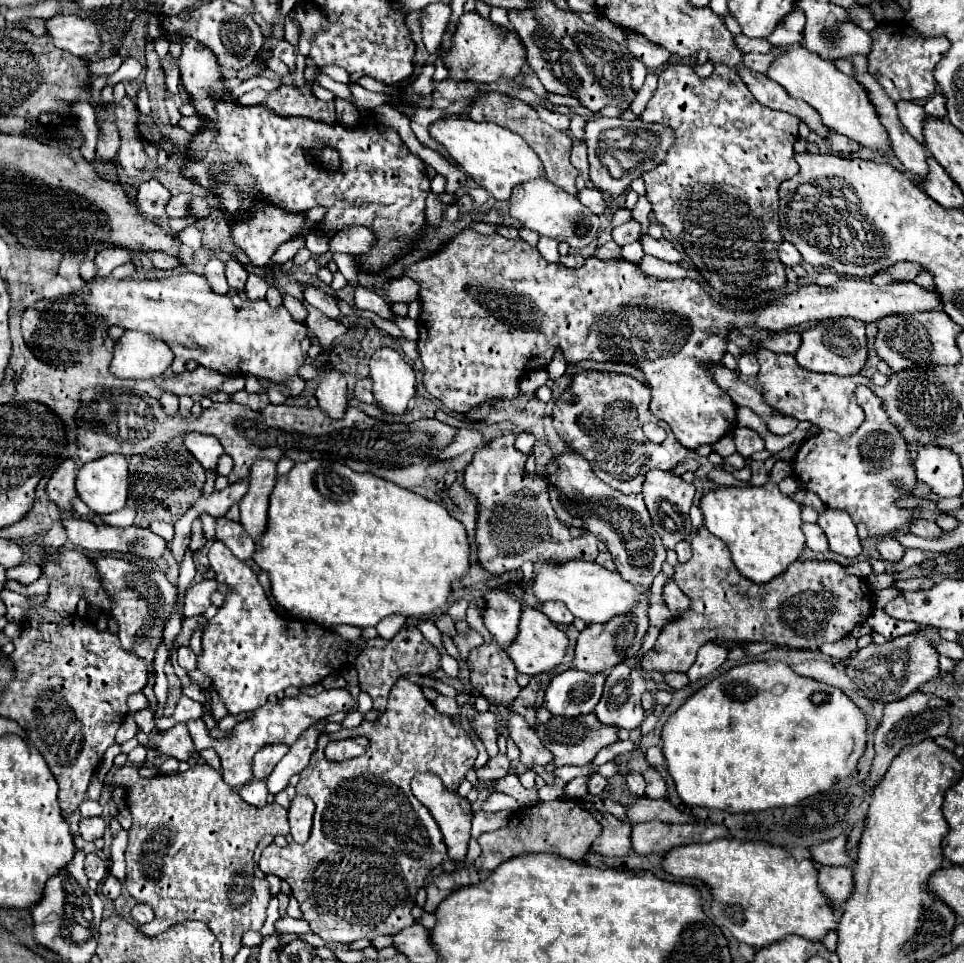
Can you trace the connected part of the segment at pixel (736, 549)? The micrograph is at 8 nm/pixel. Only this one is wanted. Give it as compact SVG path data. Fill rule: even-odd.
M773 481L761 487L719 487L701 497L699 509L705 517L705 527L719 537L739 569L753 583L767 583L781 575L805 547L801 531L801 507L791 497L783 495Z

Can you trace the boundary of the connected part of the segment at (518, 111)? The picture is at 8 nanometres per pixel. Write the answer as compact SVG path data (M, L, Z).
M487 93L487 95L477 95L473 105L471 105L471 113L469 117L473 121L479 121L479 123L497 123L517 135L521 135L527 145L537 153L537 157L541 159L543 163L543 169L545 169L545 177L547 181L559 185L561 189L569 191L571 195L577 195L577 189L575 189L575 179L577 179L577 169L571 165L569 161L569 153L571 153L571 137L567 133L561 133L561 131L555 131L551 125L543 123L539 119L539 115L523 101L519 99L513 99L509 95L503 95L503 93Z

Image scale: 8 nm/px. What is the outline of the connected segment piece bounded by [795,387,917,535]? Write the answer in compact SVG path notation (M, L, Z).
M857 387L857 401L865 411L859 429L847 439L833 431L819 431L809 437L795 455L795 475L801 489L817 493L829 509L847 511L855 523L867 523L869 535L889 535L897 529L905 529L915 517L909 509L897 509L895 501L901 493L895 483L913 487L917 479L909 461L909 447L887 419L879 397L867 387Z

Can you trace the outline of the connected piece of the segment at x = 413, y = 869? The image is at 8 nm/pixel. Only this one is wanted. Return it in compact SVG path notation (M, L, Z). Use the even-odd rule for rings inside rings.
M401 677L391 689L389 703L381 719L363 721L355 729L341 729L317 739L317 749L311 755L309 765L299 773L301 779L297 783L297 793L303 793L315 801L311 837L303 845L287 843L285 847L279 847L269 843L261 851L259 869L289 883L293 897L299 901L303 919L309 923L313 933L327 943L353 943L357 939L375 939L379 935L399 933L403 927L415 923L411 907L415 905L417 889L423 887L427 875L447 859L447 847L435 819L411 793L411 777L415 773L429 771L439 775L447 789L457 791L475 759L477 747L463 727L451 723L447 715L441 715L425 699L419 685ZM347 737L367 737L369 749L355 759L325 763L325 745Z

